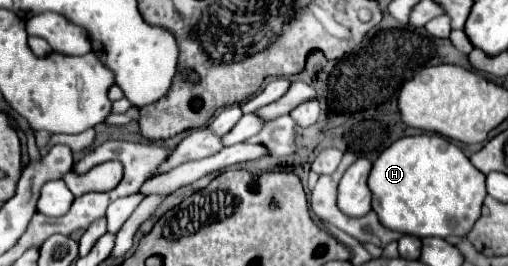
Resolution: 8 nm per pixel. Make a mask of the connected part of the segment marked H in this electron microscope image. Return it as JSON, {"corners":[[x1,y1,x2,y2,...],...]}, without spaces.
{"corners":[[413,135,397,139,393,145,381,151,381,155,373,161,367,185,373,193,373,211,379,217,379,223,391,231,415,237,463,237,471,231,473,223,481,215,481,205,487,195,485,191,485,175,471,165,471,161,463,155,463,151,453,145,449,139,441,135]]}

